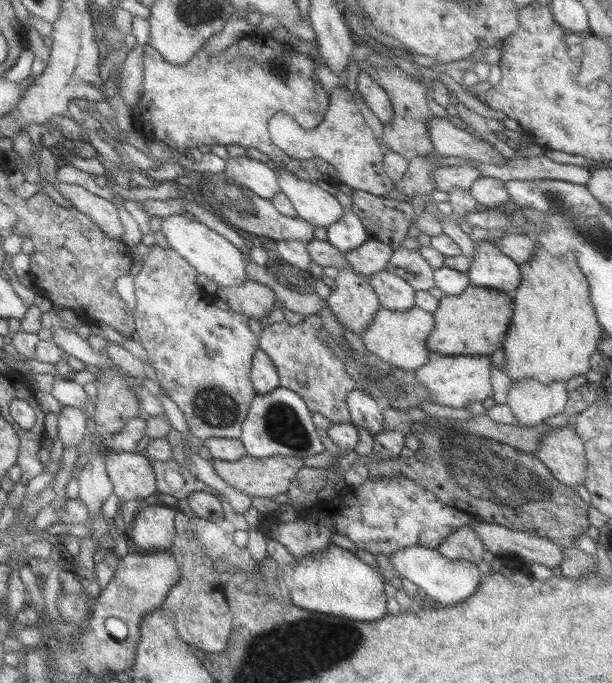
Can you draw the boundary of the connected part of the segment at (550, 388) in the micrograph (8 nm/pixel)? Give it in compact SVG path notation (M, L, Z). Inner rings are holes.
M531 378L516 380L509 387L507 405L517 424L530 428L544 423L547 418L565 412L569 399L566 382L542 384Z

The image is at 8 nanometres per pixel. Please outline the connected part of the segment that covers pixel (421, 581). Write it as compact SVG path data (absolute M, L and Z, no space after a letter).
M409 546L402 550L396 550L390 556L392 566L406 580L411 580L424 590L437 606L448 607L466 600L471 594L476 592L478 585L484 576L480 576L478 565L467 560L450 560L437 549L430 549L422 546Z

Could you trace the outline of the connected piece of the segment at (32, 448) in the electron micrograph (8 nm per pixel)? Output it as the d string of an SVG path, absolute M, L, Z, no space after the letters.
M39 411L38 424L30 430L15 429L19 436L19 454L17 465L20 466L22 484L28 485L28 482L35 476L45 470L45 466L39 460L39 452L46 438L44 426L44 412Z

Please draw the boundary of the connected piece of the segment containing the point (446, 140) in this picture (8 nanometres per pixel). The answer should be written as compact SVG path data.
M434 116L427 122L434 152L447 157L463 158L478 164L504 164L504 158L489 142L474 138L472 133L456 127L448 119Z

